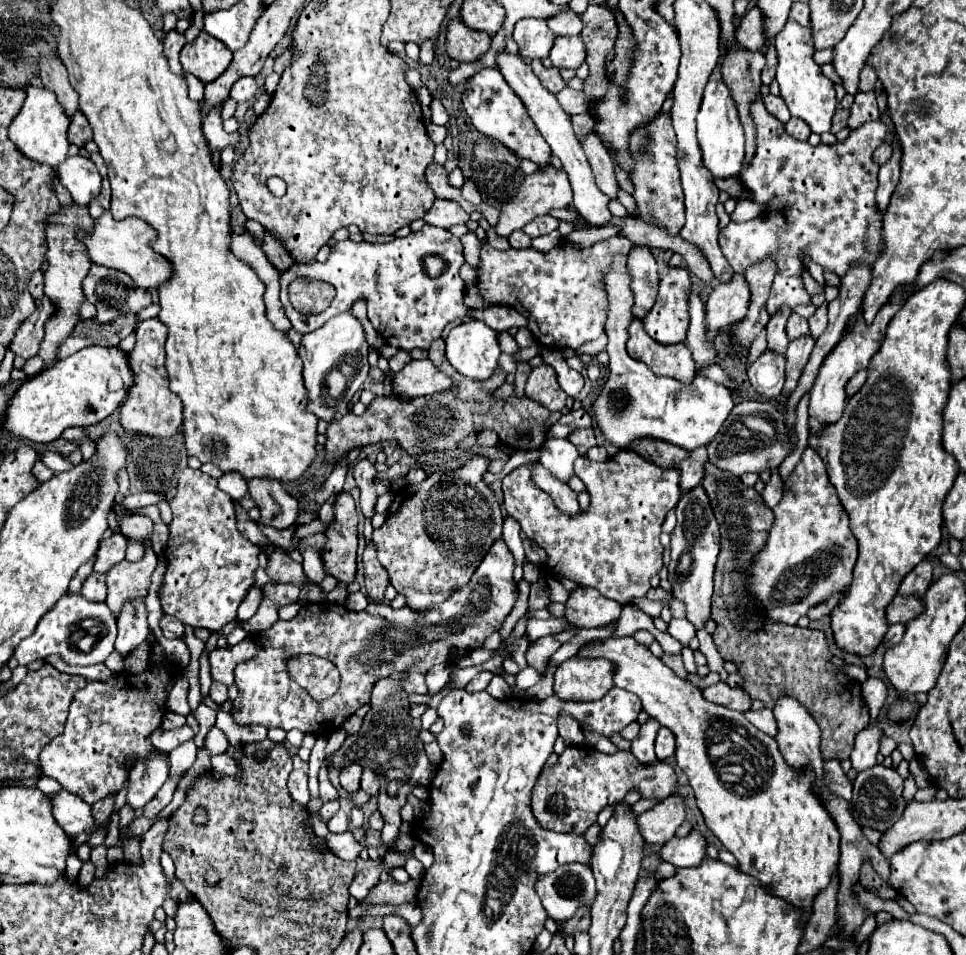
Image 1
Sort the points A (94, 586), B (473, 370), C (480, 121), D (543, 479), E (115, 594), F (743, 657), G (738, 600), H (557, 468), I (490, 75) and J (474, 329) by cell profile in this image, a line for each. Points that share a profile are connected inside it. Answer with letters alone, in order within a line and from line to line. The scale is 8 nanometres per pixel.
A
B J
C I
D
E
F G
H

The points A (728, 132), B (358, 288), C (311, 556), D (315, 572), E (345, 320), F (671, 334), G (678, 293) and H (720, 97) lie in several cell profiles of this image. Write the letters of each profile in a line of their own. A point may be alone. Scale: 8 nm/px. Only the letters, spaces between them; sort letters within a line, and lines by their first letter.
A H
B
C D
E
F G

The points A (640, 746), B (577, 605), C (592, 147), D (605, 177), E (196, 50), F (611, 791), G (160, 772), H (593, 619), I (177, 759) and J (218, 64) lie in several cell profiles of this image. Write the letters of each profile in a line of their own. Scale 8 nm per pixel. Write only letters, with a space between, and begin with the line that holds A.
A
B H
C D
E J
F
G
I

